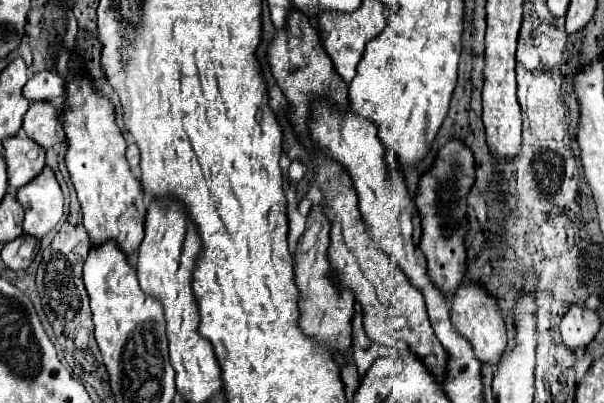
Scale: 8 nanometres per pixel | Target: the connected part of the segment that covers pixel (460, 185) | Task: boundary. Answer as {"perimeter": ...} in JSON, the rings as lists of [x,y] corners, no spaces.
{"perimeter":[[[455,139],[449,141],[443,149],[439,149],[433,169],[427,171],[419,181],[417,209],[419,209],[419,215],[421,215],[421,223],[423,223],[423,237],[421,237],[419,249],[423,251],[423,255],[427,259],[427,275],[431,279],[431,283],[443,295],[449,295],[449,293],[453,295],[465,279],[465,245],[463,245],[463,237],[467,233],[467,193],[469,193],[473,181],[475,181],[473,153],[461,141],[455,141]]]}

